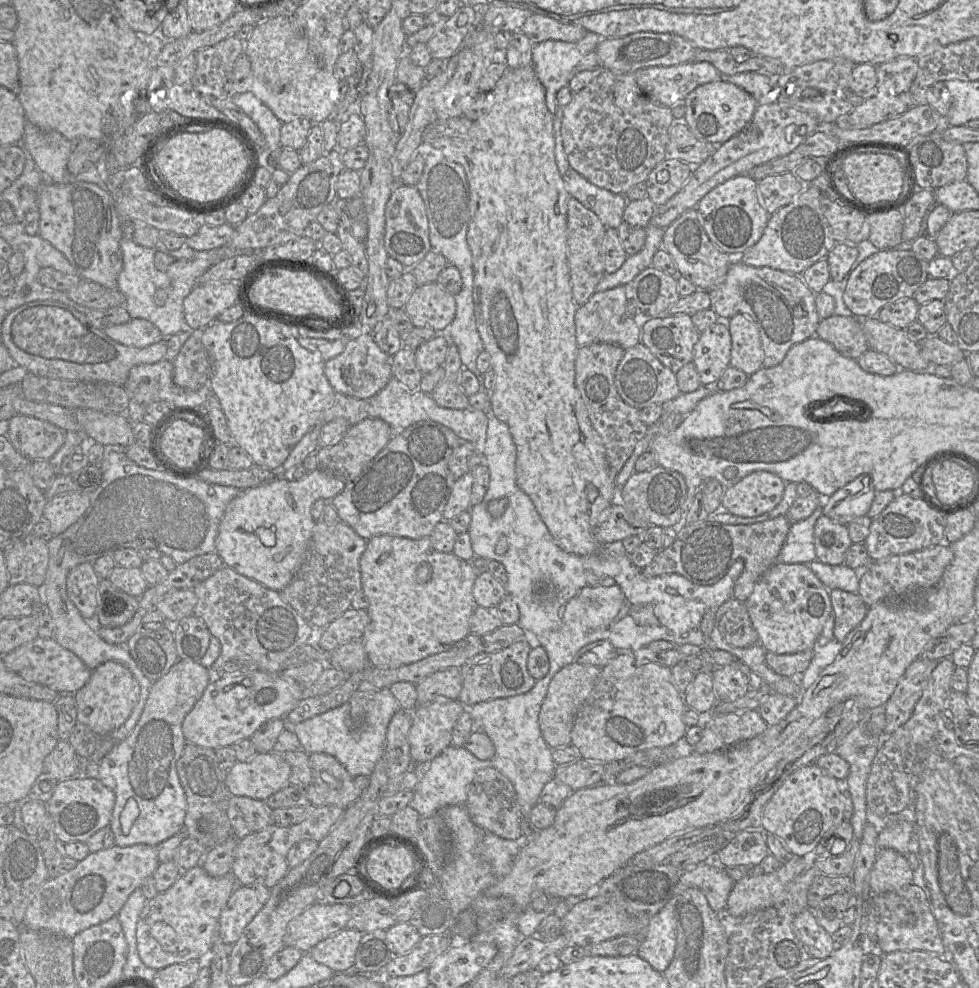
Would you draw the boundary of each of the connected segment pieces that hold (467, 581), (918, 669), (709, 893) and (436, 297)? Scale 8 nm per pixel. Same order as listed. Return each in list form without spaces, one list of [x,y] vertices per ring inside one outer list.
[[[385,534],[370,538],[360,558],[360,572],[362,591],[369,599],[370,617],[362,641],[372,666],[394,669],[412,664],[448,650],[471,633],[470,620],[477,606],[473,586],[478,571],[471,562],[458,558],[453,552],[435,550],[429,537],[411,539]]]
[[[917,658],[907,667],[884,705],[885,736],[889,736],[909,720],[937,663],[937,660]]]
[[[699,863],[680,874],[674,887],[677,897],[687,888],[700,889],[712,910],[716,913],[726,907],[735,881],[718,863]]]
[[[437,282],[417,286],[403,310],[415,328],[446,333],[456,314],[455,296]]]

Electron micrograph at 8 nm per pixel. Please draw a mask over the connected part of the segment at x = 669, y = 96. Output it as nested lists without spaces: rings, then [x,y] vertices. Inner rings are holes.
[[[709,62],[647,67],[634,73],[645,95],[656,104],[668,108],[685,102],[687,95],[695,88],[719,79],[720,75]]]

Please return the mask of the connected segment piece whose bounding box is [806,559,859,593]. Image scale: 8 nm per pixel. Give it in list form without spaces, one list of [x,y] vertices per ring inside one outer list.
[[[817,559],[807,563],[806,566],[813,571],[827,589],[841,589],[851,593],[858,593],[859,577],[854,569],[847,565],[830,565]]]

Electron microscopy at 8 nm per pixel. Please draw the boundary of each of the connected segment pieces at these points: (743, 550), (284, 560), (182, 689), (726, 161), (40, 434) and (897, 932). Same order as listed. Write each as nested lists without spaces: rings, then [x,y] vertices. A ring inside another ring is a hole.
[[[780,515],[754,524],[730,525],[709,520],[695,524],[680,524],[673,544],[658,551],[653,561],[640,570],[646,577],[676,573],[696,584],[712,585],[725,576],[735,560],[741,558],[744,561],[744,569],[735,583],[733,597],[740,601],[747,601],[758,580],[776,563],[777,557],[786,541],[790,526],[791,523],[786,515]]]
[[[317,468],[298,481],[279,476],[273,481],[241,490],[226,507],[215,540],[216,553],[225,566],[264,587],[281,592],[303,563],[316,521],[311,508],[318,499],[331,501],[346,482]]]
[[[179,659],[167,674],[152,683],[141,717],[132,732],[100,761],[99,780],[114,792],[116,798],[109,825],[114,833],[116,845],[158,846],[184,830],[187,802],[177,773],[177,761],[187,743],[182,732],[182,723],[209,683],[210,669],[202,666],[200,662]]]
[[[777,102],[757,105],[747,125],[728,141],[718,145],[712,155],[694,167],[688,181],[665,204],[655,207],[651,225],[665,229],[689,209],[696,208],[702,198],[721,183],[747,174],[753,168],[792,153],[796,147],[816,132],[819,122],[814,116],[791,105]]]
[[[25,415],[9,420],[7,437],[13,447],[32,461],[50,460],[65,440],[65,432],[47,421]]]
[[[911,883],[905,885],[895,891],[898,896],[903,898],[908,903],[908,909],[914,916],[914,924],[912,925],[897,925],[889,919],[879,918],[877,927],[877,950],[882,955],[903,951],[903,952],[928,952],[930,954],[948,958],[946,949],[943,944],[941,934],[934,917],[930,900],[927,899],[924,890]]]

